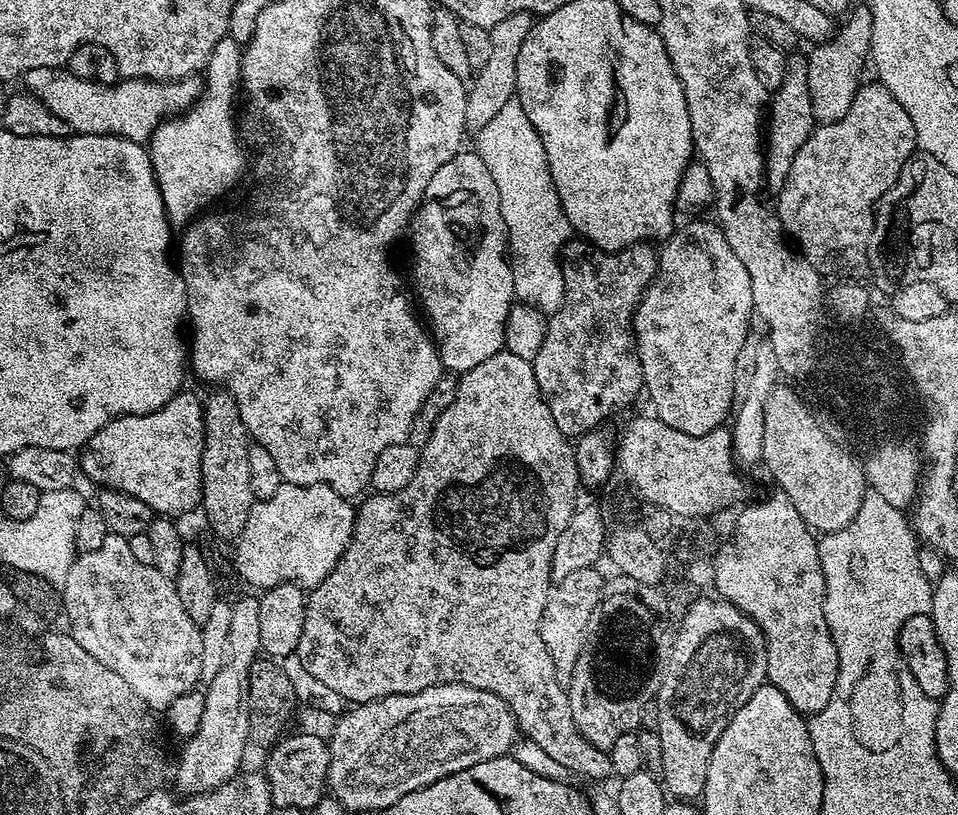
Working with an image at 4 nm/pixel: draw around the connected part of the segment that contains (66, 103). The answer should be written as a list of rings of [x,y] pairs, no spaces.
[[[38,66],[38,70],[30,70],[22,77],[23,87],[31,95],[36,96],[62,122],[68,124],[73,133],[98,134],[99,136],[121,136],[130,142],[147,145],[157,126],[174,116],[183,116],[200,96],[202,80],[199,75],[184,76],[180,80],[129,80],[121,78],[115,84],[100,84],[96,80],[78,78],[67,67],[51,68]]]

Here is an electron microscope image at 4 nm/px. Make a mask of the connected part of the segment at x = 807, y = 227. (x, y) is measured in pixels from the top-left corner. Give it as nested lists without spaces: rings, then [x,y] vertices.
[[[861,83],[858,94],[854,94],[854,102],[850,102],[850,110],[846,110],[838,122],[820,124],[813,128],[810,138],[802,142],[802,150],[798,150],[790,165],[790,174],[779,189],[780,201],[774,204],[780,227],[791,237],[804,259],[825,277],[860,278],[856,276],[868,272],[868,243],[876,221],[876,205],[887,192],[897,187],[902,166],[917,151],[916,131],[910,114],[902,110],[884,84],[868,83]]]

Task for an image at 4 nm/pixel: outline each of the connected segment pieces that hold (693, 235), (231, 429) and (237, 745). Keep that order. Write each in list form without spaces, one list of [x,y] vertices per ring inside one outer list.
[[[700,218],[689,219],[692,221],[681,228],[679,225],[663,241],[664,249],[661,247],[658,252],[656,276],[636,307],[632,331],[636,334],[646,396],[648,392],[652,399],[651,411],[666,422],[666,426],[674,426],[682,430],[682,434],[701,436],[721,427],[733,411],[737,399],[734,370],[745,351],[744,339],[748,336],[748,323],[754,320],[754,309],[750,274],[746,274],[742,258],[730,250],[730,242],[726,242],[719,223],[696,219]]]
[[[212,390],[212,392],[207,397],[203,397],[202,403],[204,406],[204,449],[202,450],[202,494],[200,499],[202,501],[202,513],[208,519],[208,524],[212,527],[212,532],[220,540],[229,540],[229,542],[235,542],[240,538],[240,531],[242,526],[246,526],[246,518],[250,514],[252,505],[254,503],[254,497],[252,491],[250,490],[250,454],[248,453],[248,446],[250,443],[250,437],[246,426],[242,422],[242,414],[238,414],[238,402],[234,402],[234,398],[229,392],[223,390]]]
[[[254,594],[244,596],[237,601],[234,600],[231,610],[230,628],[226,636],[224,662],[216,676],[211,678],[204,690],[204,710],[200,724],[196,732],[185,739],[185,744],[180,752],[180,758],[174,774],[175,782],[181,792],[181,795],[200,795],[216,789],[218,786],[225,784],[226,781],[232,780],[241,769],[241,762],[245,750],[248,750],[249,736],[249,714],[247,710],[247,693],[246,683],[248,669],[259,655],[261,638],[259,637],[259,597]]]

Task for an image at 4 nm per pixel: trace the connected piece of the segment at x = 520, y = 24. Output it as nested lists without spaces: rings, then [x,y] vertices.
[[[519,12],[510,14],[510,18],[502,18],[502,22],[498,22],[498,26],[488,29],[490,59],[486,61],[486,66],[475,69],[474,75],[467,85],[466,122],[469,129],[479,130],[482,126],[486,126],[486,122],[490,122],[490,118],[494,118],[494,114],[498,114],[498,110],[502,110],[502,106],[515,97],[518,53],[522,51],[522,42],[526,42],[533,23],[533,13]]]

